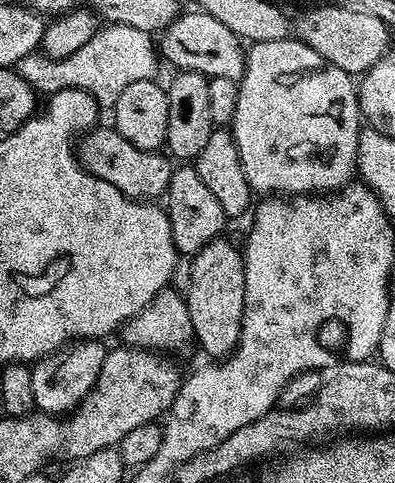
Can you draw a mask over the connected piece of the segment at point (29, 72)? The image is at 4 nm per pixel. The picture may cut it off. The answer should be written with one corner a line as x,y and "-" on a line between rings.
107,24
100,27
99,33
85,42
85,46
77,50
77,54
69,54
69,58
64,60
55,60
36,50
19,60
17,70
36,93
50,94
70,88
85,90
95,96
100,109
111,110
114,109
117,98
121,98
121,90
133,86
133,82
155,80
159,64
161,65
161,60
157,55
157,44
152,33
137,30
133,26

